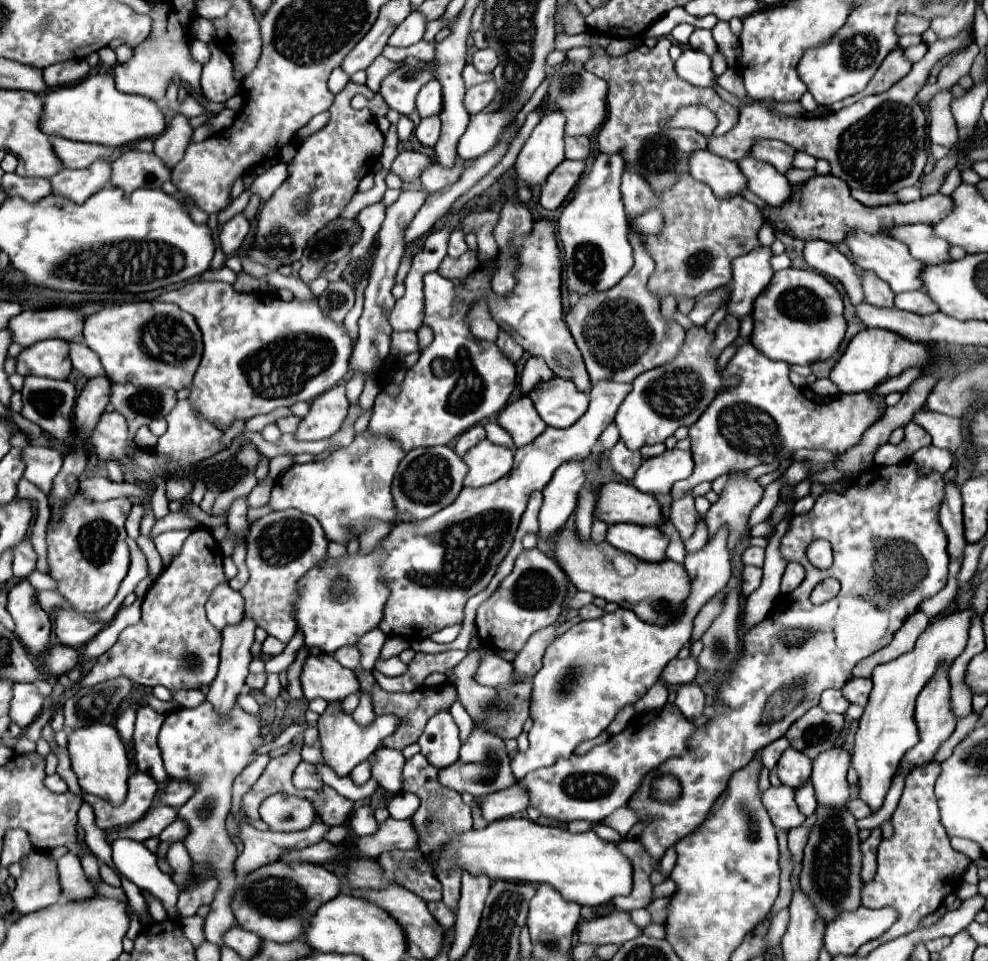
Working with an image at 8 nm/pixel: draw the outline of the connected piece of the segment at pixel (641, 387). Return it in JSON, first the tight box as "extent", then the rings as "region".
{"extent":[615,327,735,451],"region":[[[693,327],[685,337],[681,353],[671,363],[645,371],[633,381],[631,393],[625,397],[615,415],[619,435],[631,451],[641,449],[643,445],[665,443],[665,439],[681,425],[693,425],[713,401],[717,389],[727,383],[735,383],[735,379],[723,379],[715,367],[715,359],[707,357],[711,341],[713,335],[709,335],[705,327]]]}

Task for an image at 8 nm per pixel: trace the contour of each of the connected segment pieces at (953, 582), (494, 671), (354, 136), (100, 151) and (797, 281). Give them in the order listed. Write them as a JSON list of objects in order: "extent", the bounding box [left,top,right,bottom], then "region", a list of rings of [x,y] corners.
[{"extent":[919,561,961,619],"region":[[[955,561],[949,565],[947,585],[945,585],[937,595],[933,595],[933,597],[929,597],[929,599],[925,599],[925,601],[921,603],[921,607],[919,607],[921,613],[925,613],[927,617],[933,619],[933,617],[937,617],[941,611],[945,611],[945,607],[955,599],[957,589],[959,589],[959,583],[957,583],[959,565],[961,565],[961,563],[955,563]]]},{"extent":[475,653,525,687],"region":[[[497,653],[485,655],[477,673],[475,673],[475,681],[481,683],[481,685],[489,685],[489,687],[499,687],[499,685],[523,681],[523,679],[525,679],[523,675],[515,673],[513,663],[505,661]]]},{"extent":[247,81,383,269],"region":[[[349,81],[347,87],[335,95],[329,109],[329,123],[299,145],[295,159],[289,163],[289,177],[259,211],[255,245],[247,253],[251,259],[269,269],[299,261],[307,241],[347,207],[359,191],[359,179],[365,177],[367,169],[371,171],[373,159],[377,161],[381,157],[383,133],[379,131],[375,117],[367,107],[359,111],[351,107],[351,99],[357,93],[367,99],[375,97],[365,85]]]},{"extent":[51,137,109,169],"region":[[[53,137],[51,145],[57,159],[63,163],[63,167],[69,167],[69,169],[85,169],[101,157],[109,159],[109,149],[103,145],[77,143],[77,141],[61,139],[61,137]]]},{"extent":[751,269,847,365],"region":[[[783,269],[777,271],[765,291],[753,303],[751,345],[789,365],[811,365],[829,359],[841,345],[847,323],[843,319],[843,301],[835,287],[815,271]]]}]

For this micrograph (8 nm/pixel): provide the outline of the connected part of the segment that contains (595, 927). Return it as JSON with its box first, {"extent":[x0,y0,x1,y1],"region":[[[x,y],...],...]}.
{"extent":[579,911,643,945],"region":[[[613,911],[605,917],[597,917],[591,921],[585,921],[579,929],[579,941],[581,943],[619,943],[623,945],[629,939],[635,939],[643,933],[633,921],[631,915],[625,911]]]}

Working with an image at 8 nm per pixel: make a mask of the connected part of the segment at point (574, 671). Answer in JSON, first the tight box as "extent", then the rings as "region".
{"extent":[511,527,729,781],"region":[[[725,527],[711,537],[701,551],[685,557],[685,571],[691,575],[691,595],[687,595],[687,603],[683,603],[683,619],[659,627],[639,619],[631,609],[621,607],[599,619],[579,621],[547,647],[543,667],[533,677],[533,727],[529,731],[529,749],[523,753],[519,751],[511,759],[517,781],[531,771],[551,767],[557,757],[569,757],[581,741],[593,739],[605,731],[623,705],[635,703],[655,681],[659,681],[663,667],[675,659],[679,649],[689,641],[693,617],[729,583]]]}

